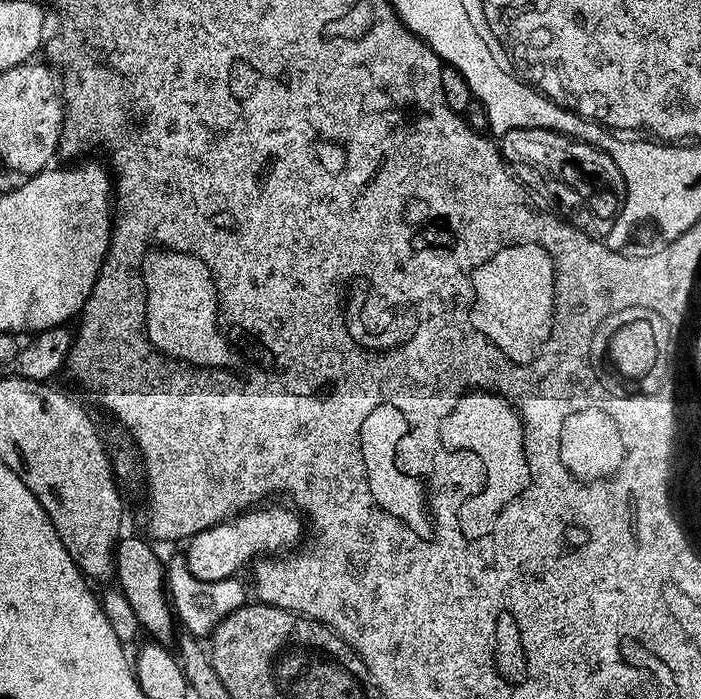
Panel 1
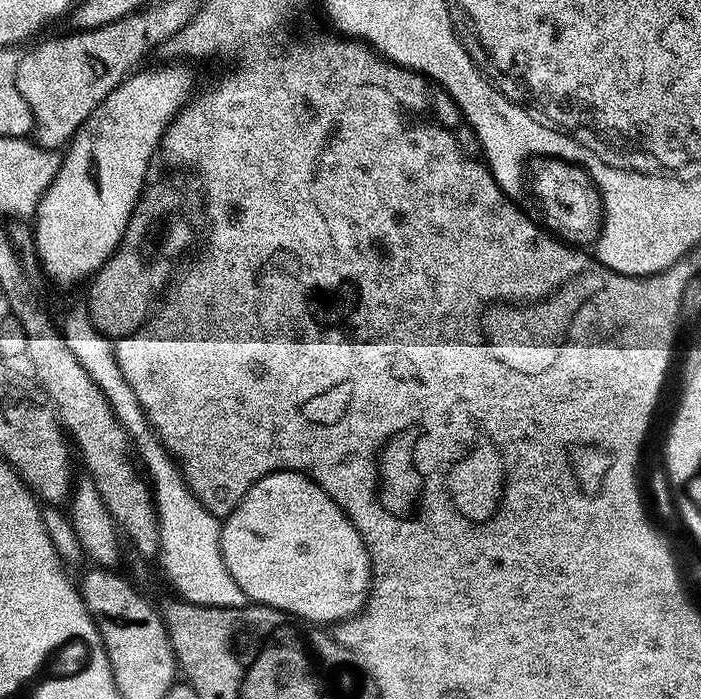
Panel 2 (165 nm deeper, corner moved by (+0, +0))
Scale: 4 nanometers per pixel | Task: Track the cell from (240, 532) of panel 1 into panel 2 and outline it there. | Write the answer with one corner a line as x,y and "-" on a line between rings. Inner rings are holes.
290,471
272,472
266,478
254,482
252,489
242,498
242,502
238,502
238,506
229,516
223,517
220,528
222,561
225,562
231,577
242,588
251,603
265,604
271,608
289,612
291,616
299,616
301,620
317,626
335,626
341,620
359,616
364,609
364,604
368,600
368,590
372,586
372,560
368,556
358,530
349,522
347,514
320,489
320,485
309,480
307,476

